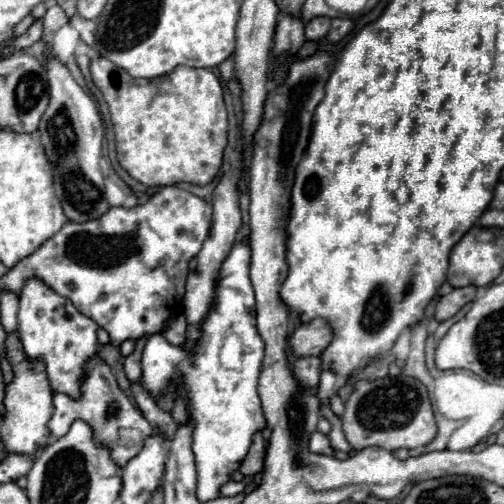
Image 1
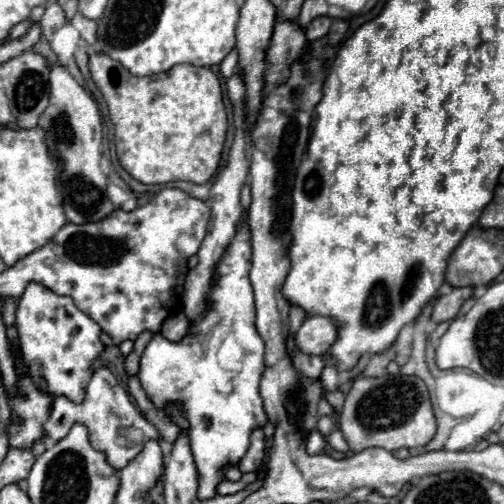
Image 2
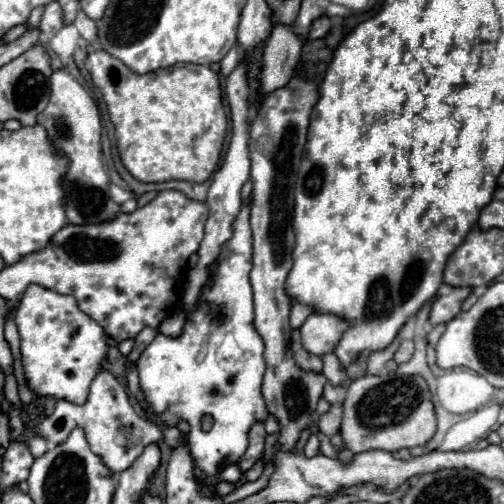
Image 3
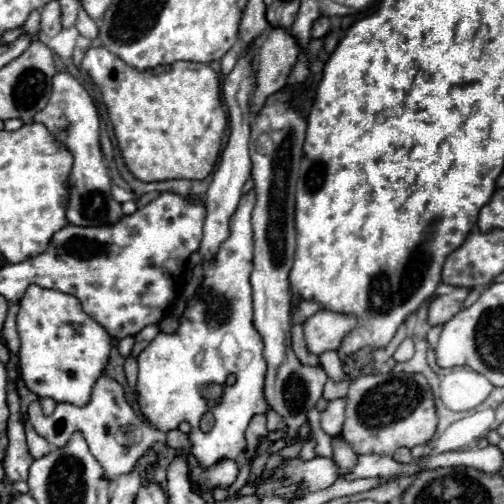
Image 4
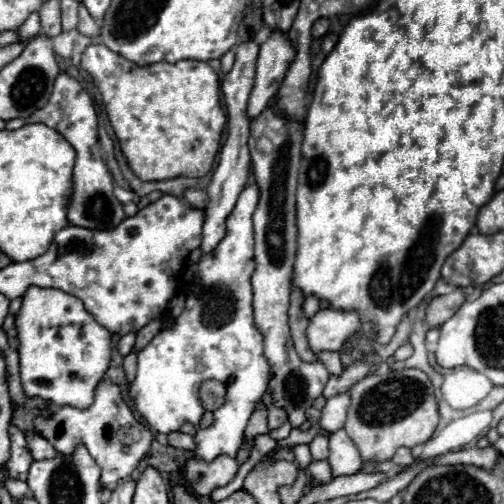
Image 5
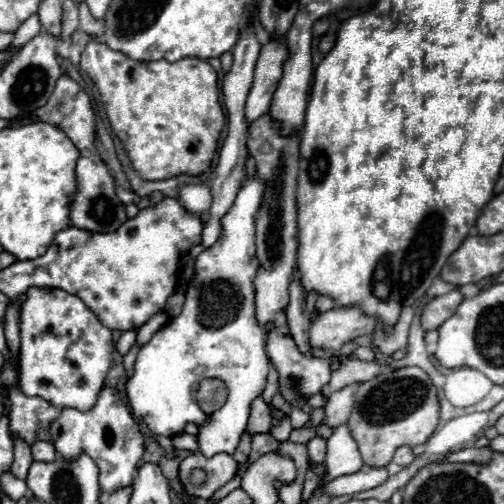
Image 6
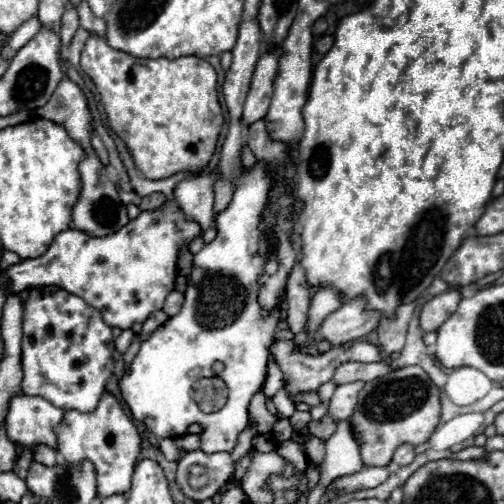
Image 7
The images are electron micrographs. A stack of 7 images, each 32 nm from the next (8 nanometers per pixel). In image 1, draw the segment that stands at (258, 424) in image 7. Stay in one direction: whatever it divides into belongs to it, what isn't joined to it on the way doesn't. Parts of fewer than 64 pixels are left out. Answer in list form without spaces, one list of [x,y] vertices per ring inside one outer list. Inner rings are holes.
[[[256,432],[252,438],[252,446],[240,464],[240,472],[244,476],[256,476],[264,468],[264,456],[266,456],[266,442],[262,438],[262,432]]]

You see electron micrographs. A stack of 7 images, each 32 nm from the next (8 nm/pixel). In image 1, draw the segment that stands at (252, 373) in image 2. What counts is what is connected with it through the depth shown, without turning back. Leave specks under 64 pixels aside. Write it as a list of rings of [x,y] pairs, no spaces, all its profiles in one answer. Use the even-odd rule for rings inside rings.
[[[236,240],[222,262],[220,276],[216,282],[214,304],[200,324],[200,338],[190,350],[188,346],[172,346],[162,334],[152,334],[146,342],[142,352],[142,386],[144,390],[158,400],[160,396],[178,396],[178,388],[182,386],[186,398],[186,410],[192,424],[192,452],[196,456],[196,470],[198,470],[198,500],[208,502],[220,496],[220,486],[230,480],[230,472],[238,470],[248,448],[252,444],[254,432],[266,426],[260,396],[258,396],[258,376],[262,370],[264,358],[264,342],[256,332],[256,310],[254,310],[254,296],[252,284],[248,278],[250,270],[250,246],[244,240]]]

